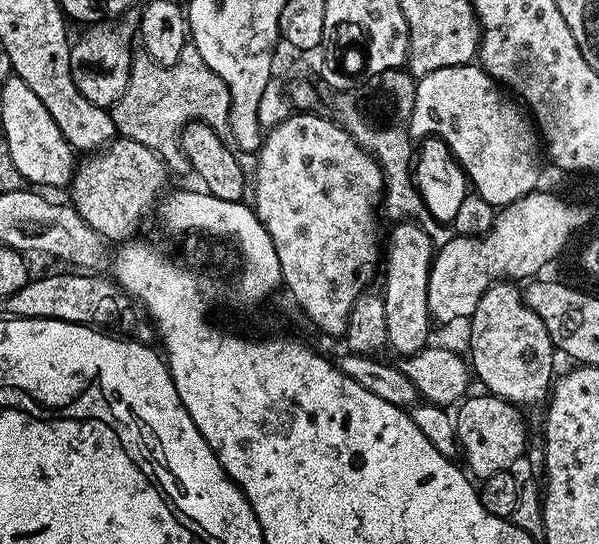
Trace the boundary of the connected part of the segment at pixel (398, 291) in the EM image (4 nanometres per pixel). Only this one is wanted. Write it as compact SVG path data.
M399 221L394 224L391 236L385 239L385 263L387 272L383 275L384 287L381 288L385 305L385 333L387 347L395 350L399 357L417 353L428 346L433 328L429 313L429 277L433 244L431 238L414 221Z

